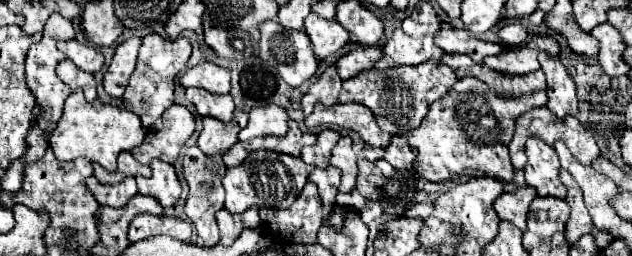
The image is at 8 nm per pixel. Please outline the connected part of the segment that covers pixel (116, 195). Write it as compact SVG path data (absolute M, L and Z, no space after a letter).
M89 176L87 188L91 190L91 194L99 204L107 204L107 206L125 206L139 192L135 178L125 178L123 182L109 186L109 184L97 182L95 176Z

